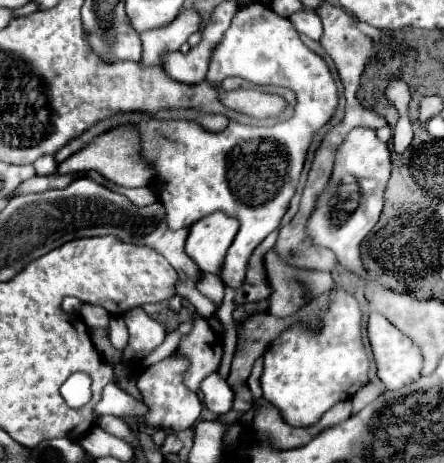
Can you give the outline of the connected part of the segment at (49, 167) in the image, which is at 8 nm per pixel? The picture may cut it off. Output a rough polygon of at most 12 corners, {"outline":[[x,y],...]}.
{"outline":[[51,155],[39,157],[33,165],[37,175],[55,173],[57,163]]}

